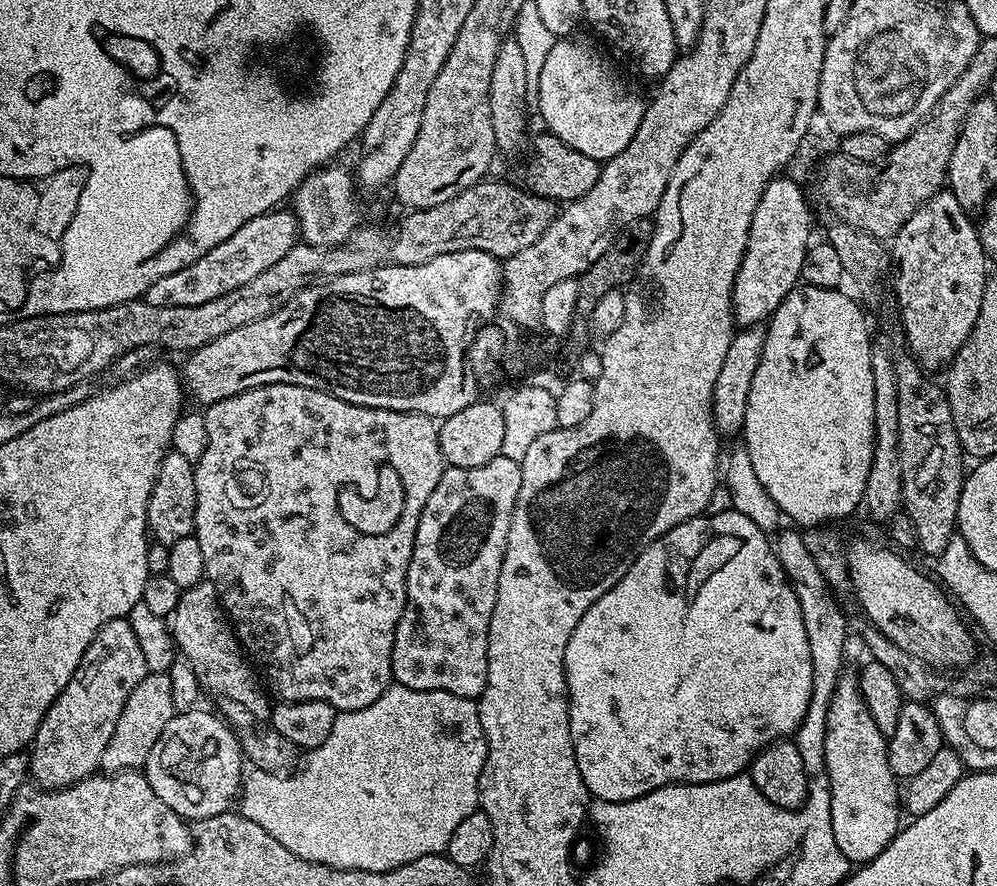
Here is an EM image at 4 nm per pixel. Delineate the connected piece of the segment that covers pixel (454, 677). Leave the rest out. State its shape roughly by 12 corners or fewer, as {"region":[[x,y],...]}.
{"region":[[519,463],[426,498],[392,679],[484,693]]}

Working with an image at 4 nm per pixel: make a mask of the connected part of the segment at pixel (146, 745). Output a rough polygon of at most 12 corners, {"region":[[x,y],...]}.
{"region":[[167,672],[134,686],[99,771],[143,769],[176,713]]}

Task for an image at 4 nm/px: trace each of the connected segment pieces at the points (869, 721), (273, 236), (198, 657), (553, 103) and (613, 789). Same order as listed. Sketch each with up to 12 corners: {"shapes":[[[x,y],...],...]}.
{"shapes":[[[859,679],[822,722],[834,842],[849,865],[900,831],[898,778]],[[295,211],[264,212],[158,278],[150,306],[202,306],[286,258]],[[207,578],[170,627],[207,695],[269,719],[257,669]],[[556,38],[543,127],[598,161],[634,138],[645,97],[592,44]],[[690,518],[564,659],[595,799],[741,775],[805,723],[802,606]]]}

